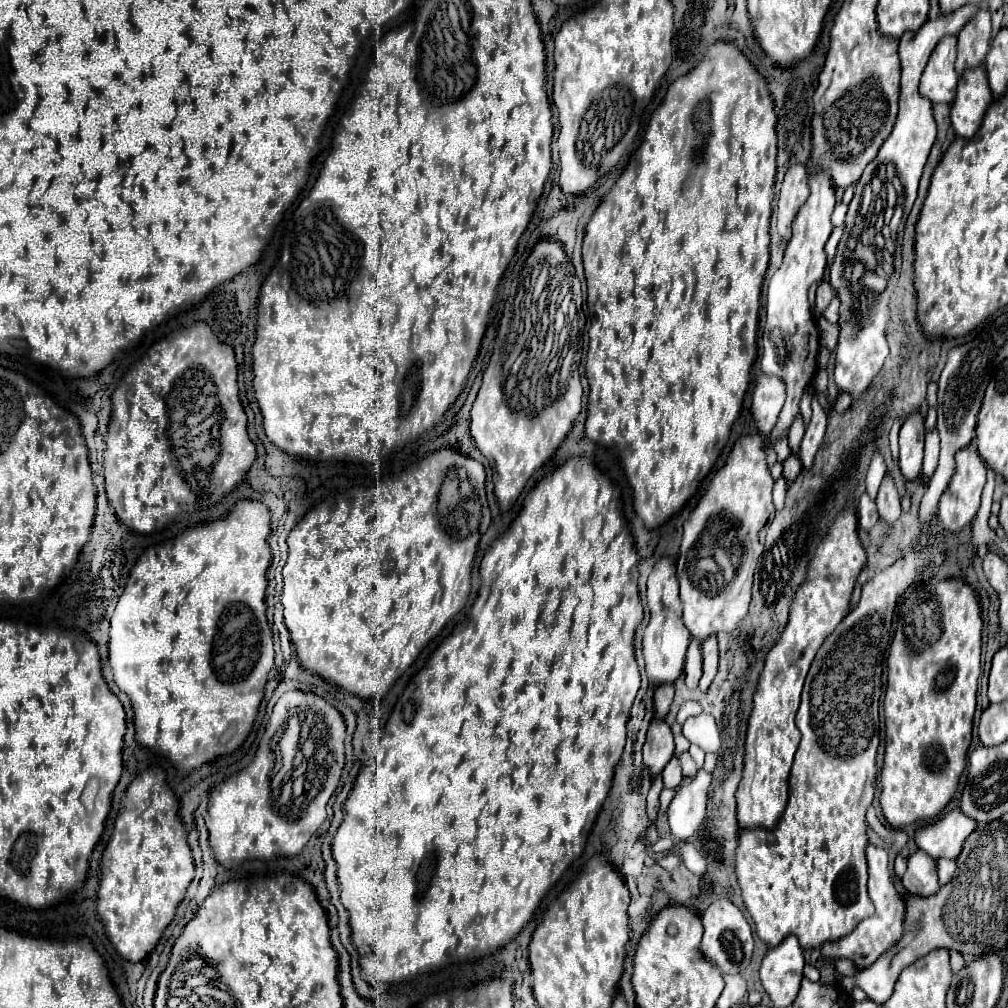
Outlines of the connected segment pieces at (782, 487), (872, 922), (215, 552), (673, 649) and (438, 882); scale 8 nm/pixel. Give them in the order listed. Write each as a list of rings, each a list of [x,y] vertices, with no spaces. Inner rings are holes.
[[[783,475],[778,479],[778,481],[773,486],[773,502],[777,510],[782,509],[784,506],[784,499],[786,497],[787,484]]]
[[[868,845],[866,847],[866,859],[868,859],[868,895],[874,903],[874,915],[860,921],[854,931],[838,941],[828,941],[822,945],[822,955],[824,957],[846,957],[850,959],[856,967],[868,967],[876,961],[876,957],[880,957],[886,949],[890,949],[898,937],[902,935],[902,919],[904,919],[904,901],[900,899],[900,895],[896,893],[892,881],[890,881],[890,873],[888,873],[888,855],[884,849]]]
[[[240,499],[226,517],[220,517],[210,523],[198,523],[192,527],[186,527],[180,531],[174,539],[149,546],[150,549],[144,551],[138,563],[134,565],[128,583],[116,603],[114,615],[110,619],[110,667],[114,673],[114,681],[122,693],[126,693],[132,701],[134,709],[134,725],[136,725],[136,741],[142,747],[154,749],[162,755],[166,755],[180,773],[188,773],[192,769],[198,769],[206,761],[232,753],[250,733],[258,705],[262,701],[262,691],[268,679],[268,671],[274,665],[274,647],[272,647],[272,631],[268,627],[266,619],[266,571],[270,567],[270,545],[268,545],[268,535],[270,535],[270,513],[260,501],[252,499]]]
[[[670,557],[658,559],[650,577],[648,577],[648,607],[650,607],[650,621],[644,629],[642,653],[646,661],[646,675],[648,681],[658,687],[662,683],[674,683],[682,669],[684,669],[684,655],[690,643],[690,631],[682,623],[682,607],[678,599],[678,577],[676,565]]]
[[[570,457],[534,485],[508,531],[488,547],[480,565],[480,579],[478,597],[462,627],[442,641],[396,701],[384,733],[372,745],[368,761],[344,803],[344,821],[332,841],[332,855],[338,863],[340,901],[348,909],[352,943],[360,953],[364,973],[380,983],[400,983],[448,963],[494,953],[522,931],[548,889],[584,851],[588,831],[610,791],[614,767],[622,757],[630,707],[640,687],[634,659],[634,635],[642,623],[638,553],[622,513],[620,489],[592,459]],[[534,765],[538,767],[536,775],[530,775]],[[464,847],[470,847],[472,853],[464,853]]]

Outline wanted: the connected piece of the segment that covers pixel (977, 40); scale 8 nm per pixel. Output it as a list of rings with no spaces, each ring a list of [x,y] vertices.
[[[982,7],[958,33],[958,57],[956,71],[962,73],[966,67],[982,65],[990,49],[992,29],[990,29],[990,11]]]

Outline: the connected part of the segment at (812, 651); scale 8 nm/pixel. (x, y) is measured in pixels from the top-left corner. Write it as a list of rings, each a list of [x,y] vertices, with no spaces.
[[[846,505],[820,539],[820,545],[808,563],[808,579],[802,585],[804,589],[798,589],[790,603],[784,633],[764,659],[764,669],[756,683],[754,707],[748,719],[742,781],[736,791],[740,827],[774,827],[782,815],[782,809],[786,807],[786,781],[800,741],[794,715],[800,705],[804,677],[820,645],[848,615],[854,585],[866,567],[866,553],[858,539],[858,517],[854,509],[854,505]]]

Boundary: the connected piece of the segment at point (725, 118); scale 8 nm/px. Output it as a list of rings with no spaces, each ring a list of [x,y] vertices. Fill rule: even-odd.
[[[716,41],[698,65],[686,75],[678,77],[662,101],[662,105],[652,113],[644,139],[630,159],[628,167],[622,171],[614,187],[608,191],[604,201],[598,205],[590,217],[582,243],[582,259],[588,285],[588,309],[590,309],[590,345],[586,355],[586,377],[590,383],[588,395],[588,419],[586,435],[602,445],[614,445],[624,465],[624,473],[634,491],[634,509],[646,527],[658,527],[694,495],[698,483],[708,475],[720,457],[730,427],[736,421],[742,399],[750,381],[750,367],[756,357],[756,331],[758,331],[758,311],[760,311],[760,285],[768,269],[768,245],[770,245],[770,205],[774,197],[774,177],[776,177],[776,113],[772,105],[770,91],[764,77],[754,69],[746,55],[736,47],[734,41]],[[708,103],[708,135],[700,135],[696,129],[694,113],[698,105]]]

